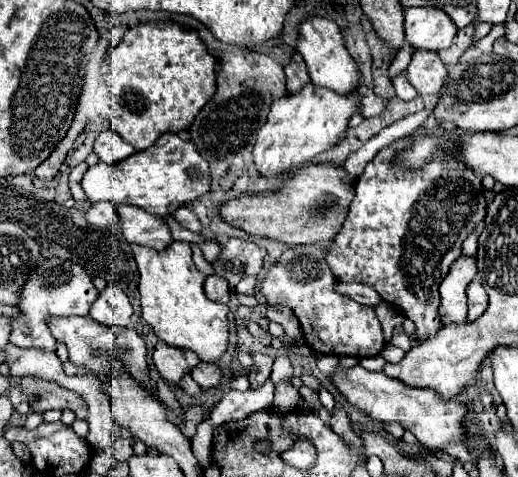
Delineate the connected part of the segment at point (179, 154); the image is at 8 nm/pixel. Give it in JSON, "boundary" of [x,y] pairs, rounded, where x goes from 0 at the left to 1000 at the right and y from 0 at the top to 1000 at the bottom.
{"boundary":[[[322,277],[295,306],[261,319],[230,344],[191,340],[176,348],[160,369],[160,398],[172,423],[210,419],[218,428],[268,432],[299,453],[326,453],[342,436],[396,411],[407,398],[407,365],[400,335],[388,331],[373,298]]]}

